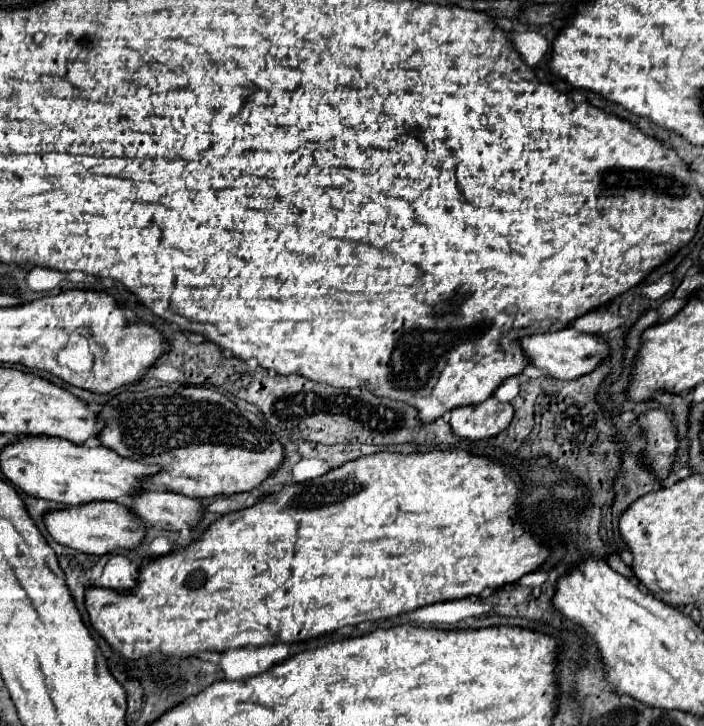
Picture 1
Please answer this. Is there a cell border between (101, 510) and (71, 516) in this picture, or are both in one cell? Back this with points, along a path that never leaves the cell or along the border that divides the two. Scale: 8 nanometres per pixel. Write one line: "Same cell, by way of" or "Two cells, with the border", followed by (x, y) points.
Same cell, by way of (82, 515), (77, 522)

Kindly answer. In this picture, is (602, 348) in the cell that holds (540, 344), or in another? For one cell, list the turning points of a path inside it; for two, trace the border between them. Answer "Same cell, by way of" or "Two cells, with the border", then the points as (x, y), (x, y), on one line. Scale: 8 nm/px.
Same cell, by way of (562, 342)

